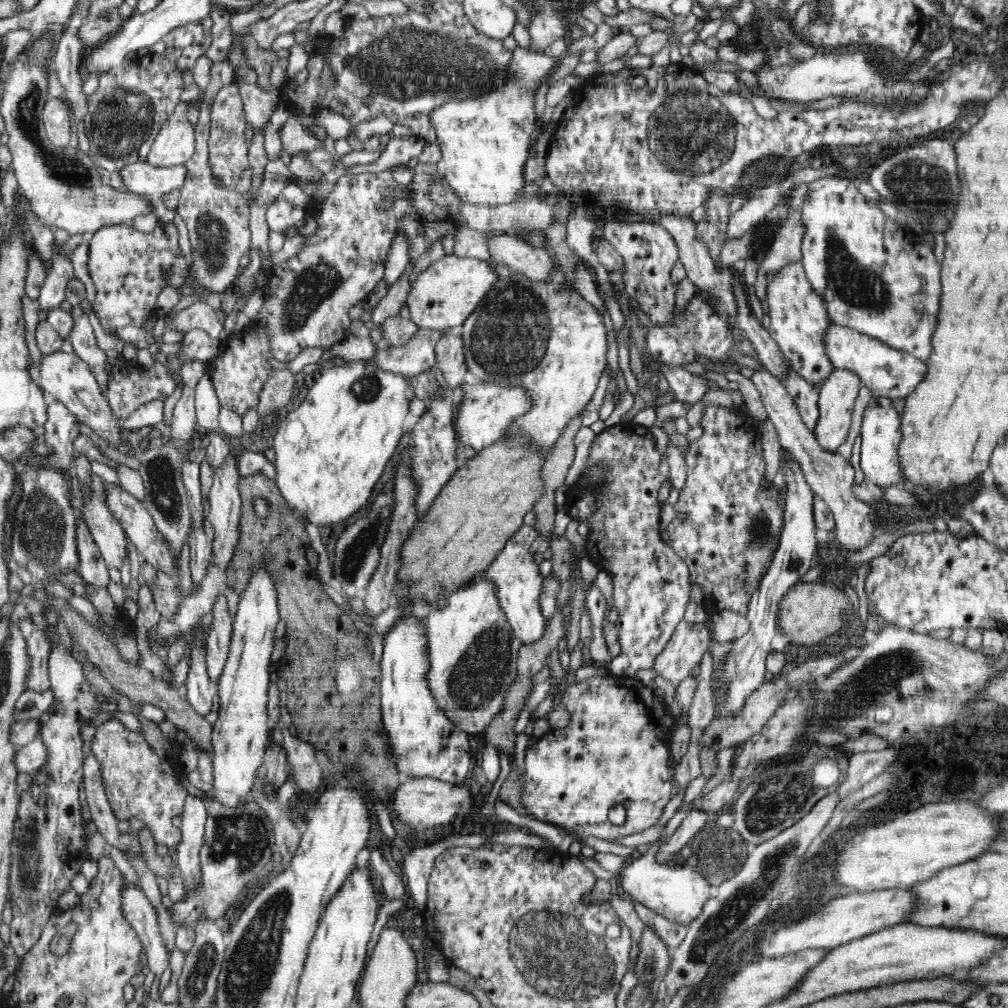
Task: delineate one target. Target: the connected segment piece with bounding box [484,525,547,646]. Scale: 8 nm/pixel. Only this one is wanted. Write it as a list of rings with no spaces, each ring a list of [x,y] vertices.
[[[522,525],[509,538],[484,574],[484,577],[491,580],[495,586],[495,597],[498,599],[503,614],[506,615],[514,637],[527,646],[540,640],[547,631],[545,629],[547,619],[543,618],[539,607],[544,576],[540,574],[538,564],[528,551],[533,540],[538,536],[539,532],[535,529],[535,525]]]

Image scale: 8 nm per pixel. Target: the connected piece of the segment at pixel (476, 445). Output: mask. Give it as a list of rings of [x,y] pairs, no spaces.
[[[479,382],[478,384],[462,384],[456,393],[457,440],[465,446],[471,446],[476,451],[490,446],[506,436],[506,430],[514,422],[514,418],[530,412],[532,401],[524,387],[502,387],[498,384]]]

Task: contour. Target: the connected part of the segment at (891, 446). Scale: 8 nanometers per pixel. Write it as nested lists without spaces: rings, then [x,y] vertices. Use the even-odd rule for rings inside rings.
[[[884,396],[871,398],[866,406],[861,430],[860,466],[868,481],[872,481],[878,487],[902,485],[906,487],[906,481],[901,476],[897,448],[902,439],[901,416],[893,405],[893,400]]]

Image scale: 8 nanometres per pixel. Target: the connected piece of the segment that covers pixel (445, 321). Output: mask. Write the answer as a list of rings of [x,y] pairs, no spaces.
[[[445,255],[421,271],[411,283],[406,302],[411,319],[419,327],[432,330],[460,326],[475,311],[477,304],[482,302],[498,277],[486,260]]]

